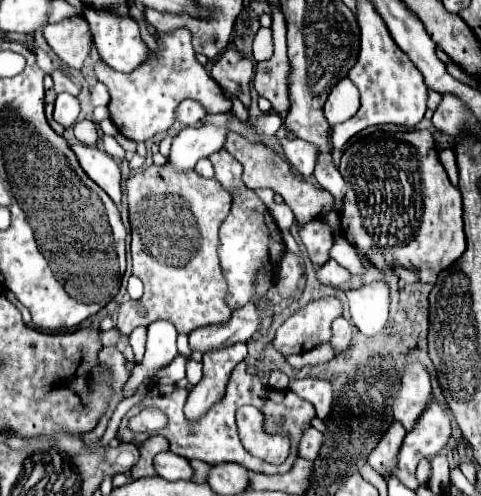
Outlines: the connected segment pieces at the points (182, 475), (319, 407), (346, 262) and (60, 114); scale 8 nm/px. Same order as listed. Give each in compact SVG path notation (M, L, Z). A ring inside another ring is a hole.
M161 452L155 456L155 470L165 480L191 480L195 470L191 468L189 460L171 452Z
M319 378L291 380L289 390L299 394L299 398L311 402L321 420L333 418L333 384L329 380Z
M335 236L335 244L331 248L331 258L337 260L341 266L345 266L351 274L365 274L367 266L361 262L361 256L357 254L357 250L341 236Z
M59 94L57 100L55 100L55 120L59 124L63 124L65 128L73 126L77 122L77 116L81 112L81 106L79 106L79 100L71 94Z

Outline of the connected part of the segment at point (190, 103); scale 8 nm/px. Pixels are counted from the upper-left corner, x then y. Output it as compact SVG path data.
M183 100L175 110L175 120L181 126L199 126L205 114L205 108L197 100Z

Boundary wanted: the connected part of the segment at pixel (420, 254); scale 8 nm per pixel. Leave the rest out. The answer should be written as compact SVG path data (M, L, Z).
M429 130L375 132L369 136L359 136L345 148L339 170L347 184L341 210L341 230L345 238L379 270L387 272L395 266L403 266L413 270L419 282L433 284L437 274L449 268L465 252L461 192L449 182Z

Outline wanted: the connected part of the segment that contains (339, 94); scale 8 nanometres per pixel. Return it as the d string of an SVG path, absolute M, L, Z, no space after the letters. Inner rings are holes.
M343 78L331 92L327 102L323 104L323 114L329 126L345 122L359 110L359 90L349 78Z

